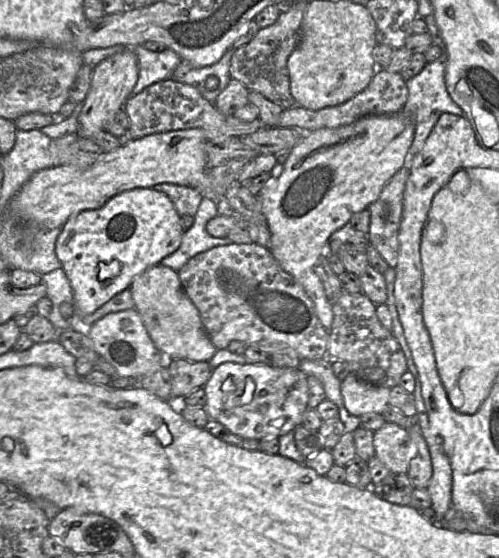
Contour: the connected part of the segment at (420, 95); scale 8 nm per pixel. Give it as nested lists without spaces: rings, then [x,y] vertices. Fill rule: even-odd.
[[[446,50],[437,60],[427,63],[423,70],[406,81],[408,88],[408,99],[399,112],[401,115],[410,119],[414,125],[414,137],[408,151],[408,158],[415,156],[424,146],[433,127],[443,113],[466,117],[463,110],[450,97],[445,83],[445,71],[448,59]]]

